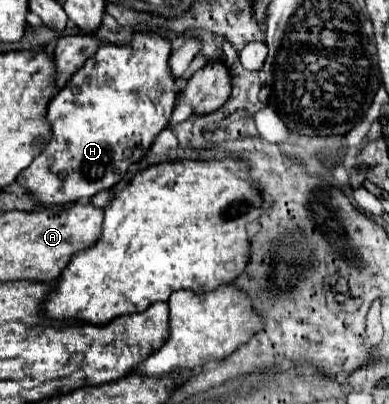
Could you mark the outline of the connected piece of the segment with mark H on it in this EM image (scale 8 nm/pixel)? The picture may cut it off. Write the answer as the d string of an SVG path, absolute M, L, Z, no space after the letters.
M135 32L129 44L103 44L93 58L89 58L81 70L77 70L69 82L51 100L47 118L53 126L53 136L47 144L41 144L41 154L25 168L17 182L35 194L35 200L53 206L63 202L89 200L97 192L113 188L123 180L127 168L141 160L151 148L159 132L169 124L177 88L175 76L169 68L171 42L155 32Z

